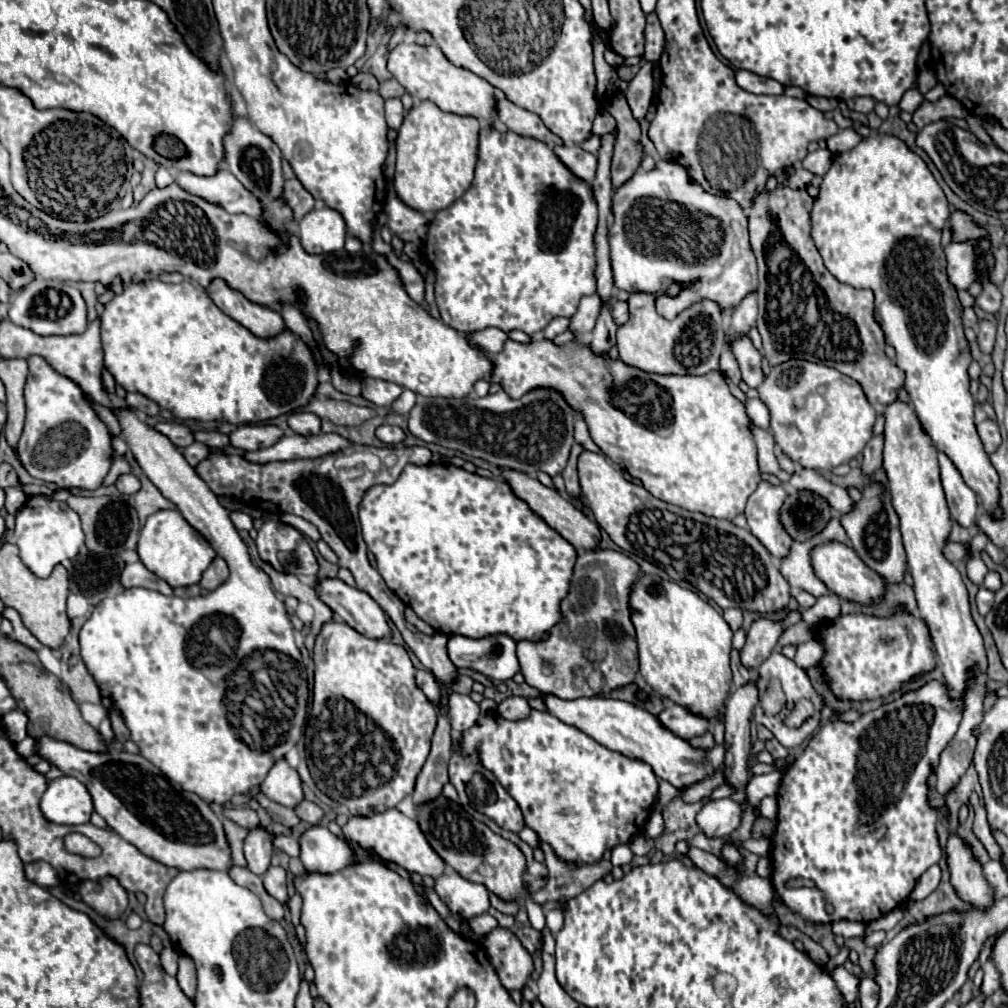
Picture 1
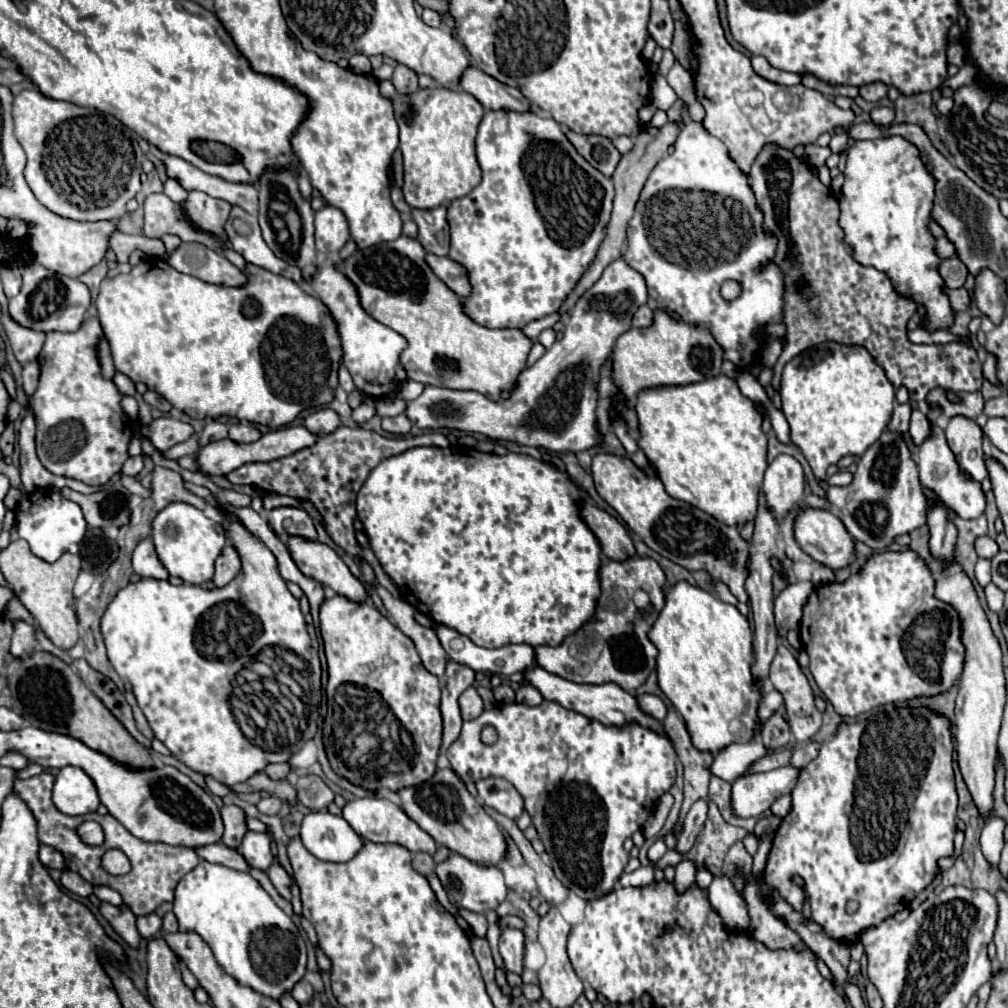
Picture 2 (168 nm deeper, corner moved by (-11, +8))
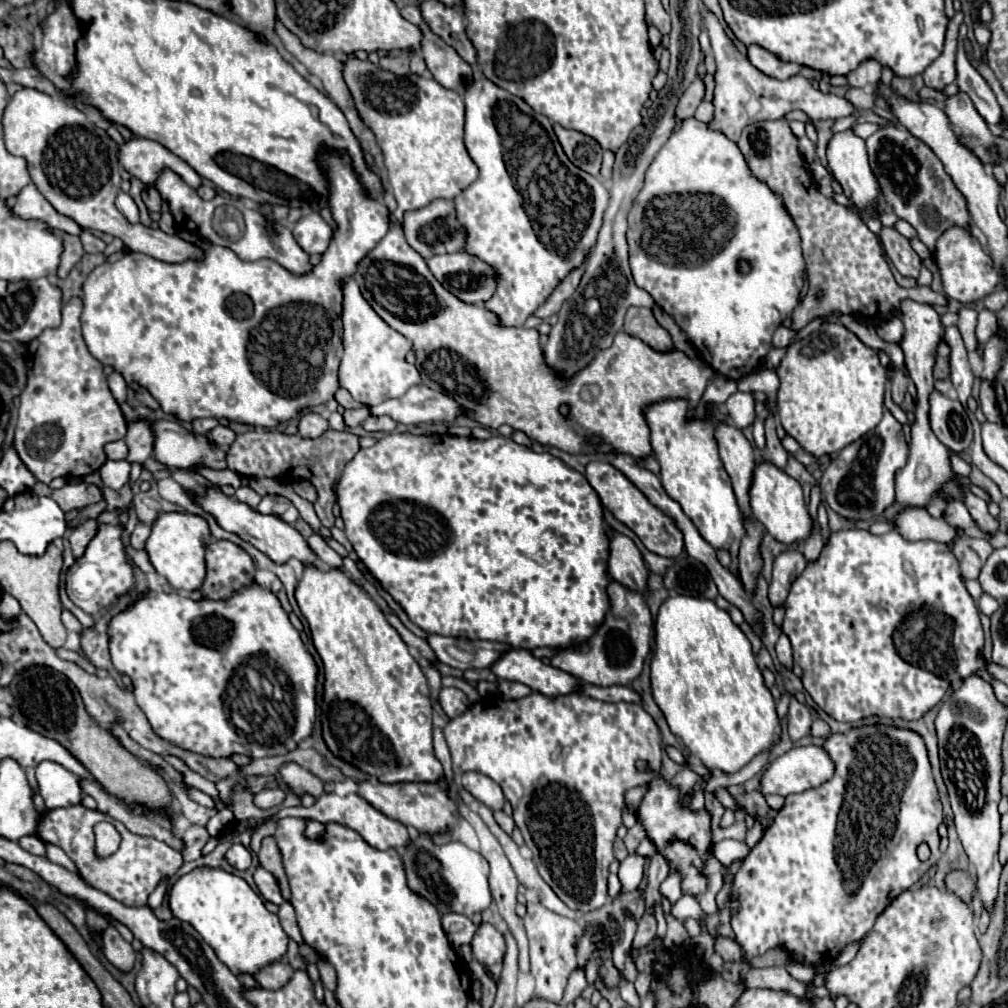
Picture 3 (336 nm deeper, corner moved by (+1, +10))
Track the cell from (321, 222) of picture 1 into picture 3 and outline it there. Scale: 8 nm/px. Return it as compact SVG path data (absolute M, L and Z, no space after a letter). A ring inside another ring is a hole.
M311 212L293 226L293 236L307 254L323 254L333 238L333 230L317 212Z

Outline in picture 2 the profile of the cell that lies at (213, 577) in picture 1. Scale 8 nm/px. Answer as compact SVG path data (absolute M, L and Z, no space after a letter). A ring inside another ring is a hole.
M225 546L223 552L219 554L217 562L215 562L215 576L213 576L213 584L215 586L225 586L229 584L241 570L241 560L239 554L235 552L233 546Z

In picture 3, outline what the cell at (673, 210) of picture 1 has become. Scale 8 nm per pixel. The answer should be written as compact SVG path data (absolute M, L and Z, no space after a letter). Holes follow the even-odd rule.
M695 118L683 120L679 124L679 128L673 132L673 136L657 152L651 166L647 168L645 184L629 212L627 242L629 242L629 262L631 262L635 284L639 288L647 290L653 296L653 300L657 302L657 306L661 306L677 322L677 326L687 334L687 338L691 340L691 344L695 346L695 350L703 362L707 362L715 372L719 372L731 380L741 380L747 374L755 372L757 368L763 366L763 362L765 362L763 358L773 348L771 346L773 332L783 324L783 320L787 320L791 316L791 312L799 304L799 294L805 284L805 258L801 252L799 230L797 230L791 214L787 214L787 208L783 206L783 198L779 194L775 194L763 180L755 178L751 174L751 170L749 170L747 162L743 162L743 154L735 142L731 142L723 132L711 130L711 128L707 128L707 124L703 124ZM741 260L751 264L749 272L739 272Z

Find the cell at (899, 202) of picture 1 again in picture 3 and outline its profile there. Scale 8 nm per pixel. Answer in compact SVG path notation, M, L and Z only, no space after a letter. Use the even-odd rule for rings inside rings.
M851 128L843 132L835 132L827 144L827 162L829 162L829 170L833 178L841 184L845 196L849 196L857 208L865 208L867 212L877 216L875 202L881 202L881 190L879 190L877 178L873 176L869 160L867 160L865 140L859 138Z

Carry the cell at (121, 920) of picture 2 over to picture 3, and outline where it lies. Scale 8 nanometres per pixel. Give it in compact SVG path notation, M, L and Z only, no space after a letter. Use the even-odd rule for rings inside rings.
M109 926L103 934L101 934L101 942L103 942L103 952L107 956L107 960L121 972L129 972L133 970L135 964L135 950L131 948L129 942L125 942L121 938L121 934L117 932L115 926Z

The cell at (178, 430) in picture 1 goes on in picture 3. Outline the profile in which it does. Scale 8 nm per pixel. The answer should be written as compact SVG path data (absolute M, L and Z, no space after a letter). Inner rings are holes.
M133 420L129 422L125 442L129 446L127 462L145 462L151 456L153 450L153 432L147 422L143 420Z

